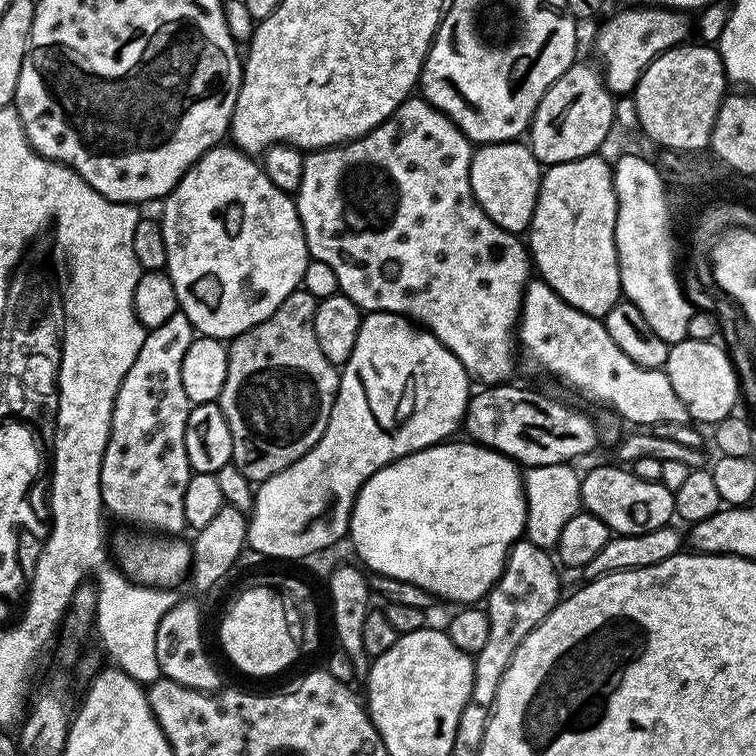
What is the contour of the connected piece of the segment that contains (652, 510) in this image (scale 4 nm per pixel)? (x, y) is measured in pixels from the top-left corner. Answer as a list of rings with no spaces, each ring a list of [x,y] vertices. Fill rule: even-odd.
[[[604,464],[601,468],[592,468],[588,473],[583,473],[580,481],[583,511],[594,514],[594,518],[602,518],[602,522],[606,522],[609,530],[617,536],[646,534],[650,530],[669,527],[676,516],[674,493],[665,484],[646,482],[627,467],[612,464]]]

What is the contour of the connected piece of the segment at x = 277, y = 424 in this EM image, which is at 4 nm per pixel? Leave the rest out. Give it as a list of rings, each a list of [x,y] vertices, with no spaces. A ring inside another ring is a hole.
[[[297,290],[291,292],[258,326],[233,336],[228,344],[228,369],[226,386],[222,386],[219,406],[226,414],[226,426],[230,426],[230,438],[234,438],[232,463],[246,474],[246,478],[259,482],[289,468],[302,454],[306,454],[322,438],[326,422],[330,422],[330,410],[340,389],[340,372],[318,347],[314,335],[314,310],[318,301],[314,294]]]

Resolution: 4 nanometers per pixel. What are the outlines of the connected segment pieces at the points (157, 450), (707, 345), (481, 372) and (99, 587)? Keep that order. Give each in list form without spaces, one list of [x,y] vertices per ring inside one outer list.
[[[179,310],[167,322],[162,322],[162,326],[145,331],[142,350],[138,350],[134,366],[126,370],[126,378],[122,378],[122,386],[118,386],[110,438],[102,458],[100,496],[104,499],[105,509],[120,520],[145,524],[148,527],[145,529],[160,534],[180,534],[186,528],[186,509],[182,507],[182,501],[186,498],[186,482],[190,482],[193,471],[186,458],[186,418],[190,405],[186,390],[182,390],[182,358],[186,358],[186,350],[190,350],[193,339],[190,318]]]
[[[687,339],[671,345],[662,370],[670,378],[674,394],[682,398],[693,421],[701,420],[696,422],[715,426],[722,418],[733,415],[736,400],[738,404],[738,381],[732,369],[732,359],[719,343]]]
[[[423,98],[404,100],[374,130],[370,130],[359,140],[350,140],[335,148],[312,150],[305,155],[302,170],[302,186],[294,194],[296,209],[302,222],[302,230],[306,238],[306,246],[311,259],[326,262],[334,274],[338,274],[340,292],[350,302],[360,307],[361,313],[393,312],[406,316],[422,328],[428,329],[462,362],[473,381],[481,380],[484,386],[495,386],[511,381],[512,376],[512,344],[514,348],[514,329],[520,319],[520,306],[524,302],[524,290],[530,279],[530,253],[525,241],[517,233],[502,230],[494,222],[490,222],[482,206],[476,204],[474,194],[470,190],[470,158],[474,151],[472,141],[468,140],[458,130],[458,126],[445,114],[429,104]]]
[[[104,544],[99,548],[102,558],[94,570],[98,576],[94,580],[96,589],[96,634],[112,658],[111,663],[123,670],[135,681],[149,684],[159,679],[160,667],[157,658],[158,624],[172,609],[178,599],[173,589],[152,588],[129,579],[120,571],[113,560],[109,547]]]

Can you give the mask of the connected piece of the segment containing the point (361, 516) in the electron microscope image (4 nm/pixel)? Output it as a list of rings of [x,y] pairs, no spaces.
[[[456,442],[435,444],[426,450],[418,450],[414,454],[398,458],[392,464],[387,464],[382,470],[378,470],[373,474],[362,485],[356,496],[356,501],[352,507],[352,517],[348,523],[348,536],[350,541],[352,540],[353,550],[356,551],[357,558],[355,557],[355,559],[369,573],[398,578],[402,582],[422,586],[422,590],[426,590],[433,598],[440,599],[441,596],[442,599],[456,604],[452,606],[476,606],[487,597],[488,591],[496,585],[504,569],[504,564],[508,560],[509,550],[514,547],[517,540],[524,536],[524,523],[526,522],[526,510],[528,509],[524,497],[524,478],[521,465],[509,456],[503,456],[501,452],[494,451],[493,448],[486,448],[484,445],[475,442],[452,443]]]

